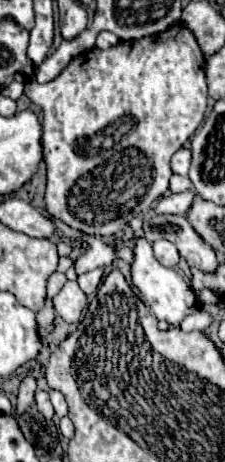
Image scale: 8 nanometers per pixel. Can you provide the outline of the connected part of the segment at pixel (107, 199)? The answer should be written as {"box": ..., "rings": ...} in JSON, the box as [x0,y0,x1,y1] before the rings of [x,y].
{"box":[25,26,207,236],"rings":[[[173,26],[171,30],[165,30],[159,36],[149,36],[149,38],[141,38],[141,40],[131,40],[131,42],[119,42],[117,46],[109,48],[109,50],[99,50],[99,48],[91,48],[89,52],[79,54],[77,58],[71,60],[71,64],[59,74],[59,78],[47,82],[47,84],[39,84],[35,80],[25,84],[25,96],[31,98],[31,102],[35,102],[37,106],[41,106],[43,110],[43,152],[45,152],[45,164],[47,164],[47,194],[45,194],[45,210],[53,216],[63,220],[65,224],[69,224],[71,228],[89,234],[89,236],[113,236],[115,232],[123,230],[125,224],[129,224],[129,220],[135,214],[141,214],[145,210],[151,208],[153,200],[161,198],[167,190],[169,190],[169,178],[171,178],[171,156],[183,148],[183,144],[195,134],[195,130],[199,128],[199,124],[203,122],[205,110],[207,110],[207,78],[205,78],[205,56],[195,40],[195,36],[179,26]]]}

